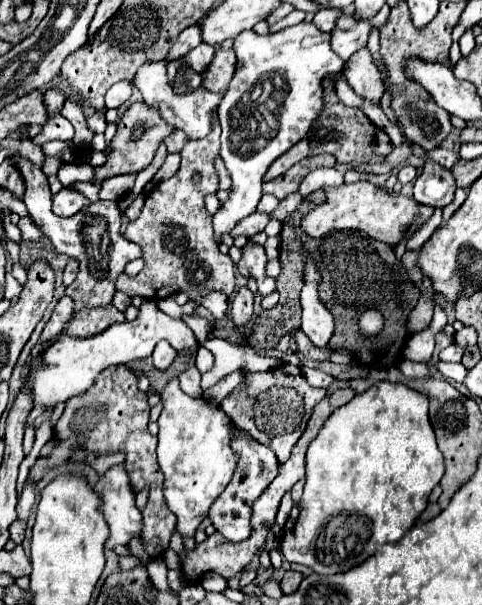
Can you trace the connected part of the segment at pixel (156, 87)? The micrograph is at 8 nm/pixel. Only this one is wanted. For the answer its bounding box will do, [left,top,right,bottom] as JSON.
[133,61,221,139]

